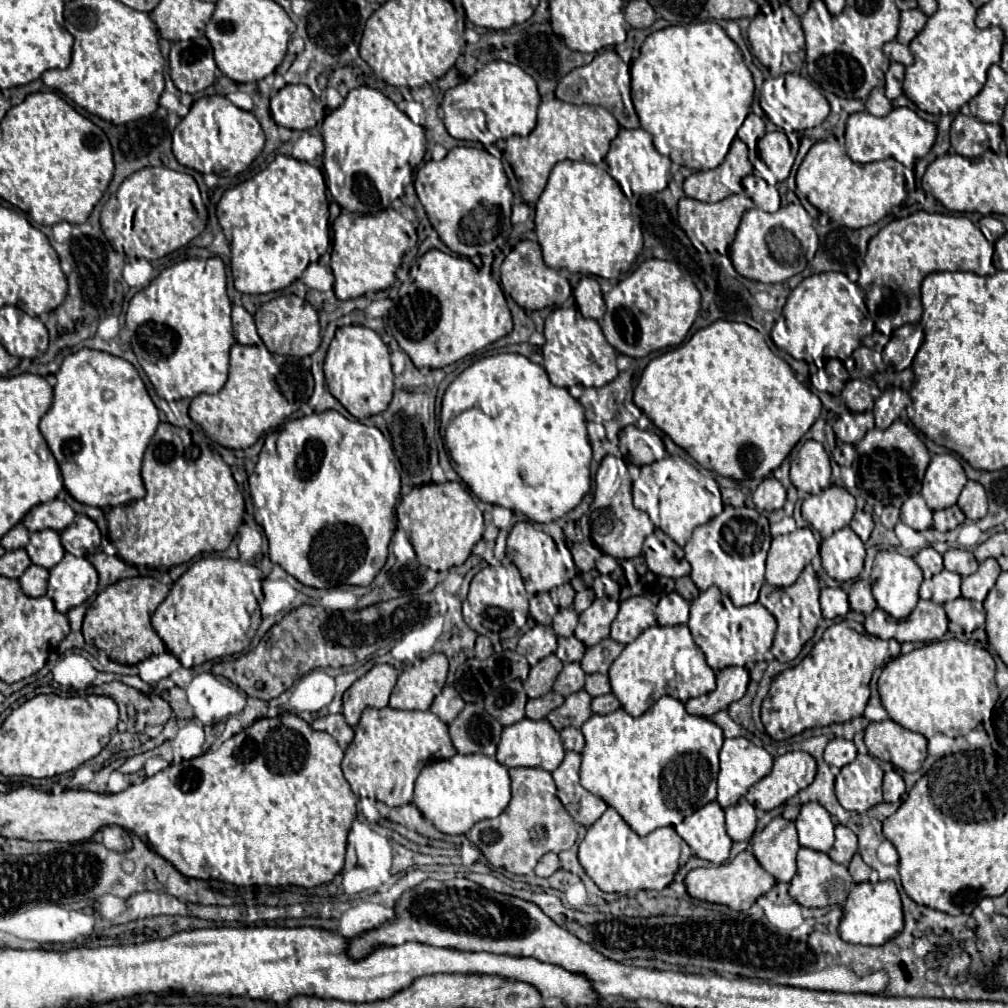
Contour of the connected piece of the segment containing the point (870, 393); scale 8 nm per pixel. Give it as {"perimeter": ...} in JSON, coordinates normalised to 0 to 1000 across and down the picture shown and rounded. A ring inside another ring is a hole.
{"perimeter":[[[845,376],[838,381],[834,395],[846,409],[862,409],[866,407],[866,399],[874,392],[874,388],[867,381],[858,377]]]}

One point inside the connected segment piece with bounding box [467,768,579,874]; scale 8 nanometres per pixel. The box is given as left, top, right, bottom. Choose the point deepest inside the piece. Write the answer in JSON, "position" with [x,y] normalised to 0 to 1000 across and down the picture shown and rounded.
{"position":[531,815]}

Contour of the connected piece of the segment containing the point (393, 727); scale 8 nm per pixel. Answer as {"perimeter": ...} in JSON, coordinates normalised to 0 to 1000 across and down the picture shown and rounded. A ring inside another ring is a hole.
{"perimeter":[[[364,702],[352,722],[352,732],[342,744],[340,768],[356,792],[372,792],[384,800],[400,800],[410,794],[412,772],[418,762],[434,752],[453,748],[443,718],[439,718],[430,706],[402,706],[390,702]]]}

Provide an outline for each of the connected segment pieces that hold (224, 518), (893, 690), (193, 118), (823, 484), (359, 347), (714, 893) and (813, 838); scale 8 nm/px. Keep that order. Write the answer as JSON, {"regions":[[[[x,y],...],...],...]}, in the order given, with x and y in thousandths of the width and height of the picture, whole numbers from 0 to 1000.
{"regions":[[[[162,419],[144,446],[140,472],[146,486],[144,494],[108,504],[104,510],[108,534],[124,558],[172,563],[199,548],[227,544],[241,516],[243,498],[229,464],[217,448],[197,442],[197,452],[184,452],[180,425]]],[[[953,635],[924,637],[886,653],[870,679],[882,712],[918,732],[930,726],[957,730],[975,716],[977,706],[985,704],[991,694],[985,651],[974,640]]],[[[217,93],[201,95],[197,99],[193,99],[188,113],[176,123],[176,127],[172,131],[172,153],[174,153],[176,161],[186,167],[191,167],[199,173],[211,171],[217,175],[233,175],[233,173],[241,171],[259,153],[261,143],[263,143],[263,133],[255,121],[255,117],[249,111],[235,107],[223,95],[217,95]]],[[[801,437],[791,454],[785,458],[783,472],[787,482],[801,490],[813,490],[820,486],[824,482],[822,450],[813,438]]],[[[338,323],[326,343],[322,355],[322,377],[326,389],[354,415],[366,415],[378,411],[390,393],[390,369],[386,359],[386,345],[380,341],[374,329],[362,323]]],[[[739,843],[733,845],[725,855],[705,859],[705,861],[691,861],[686,863],[680,871],[682,885],[697,895],[707,895],[707,897],[717,897],[727,903],[743,903],[743,899],[757,887],[761,887],[769,877],[769,871],[757,863],[757,859],[749,853],[747,845]]],[[[813,796],[797,798],[789,817],[791,817],[795,839],[813,845],[824,843],[824,837],[828,835],[828,827],[826,827],[828,815]]]]}

